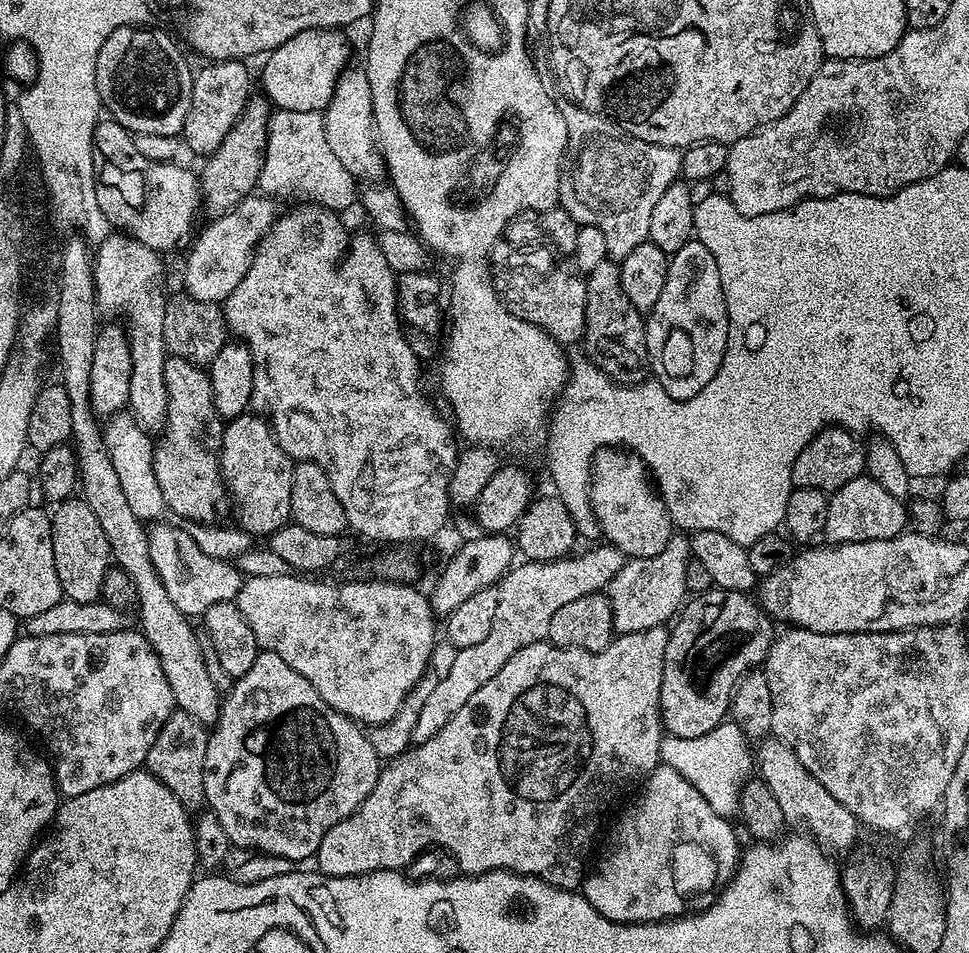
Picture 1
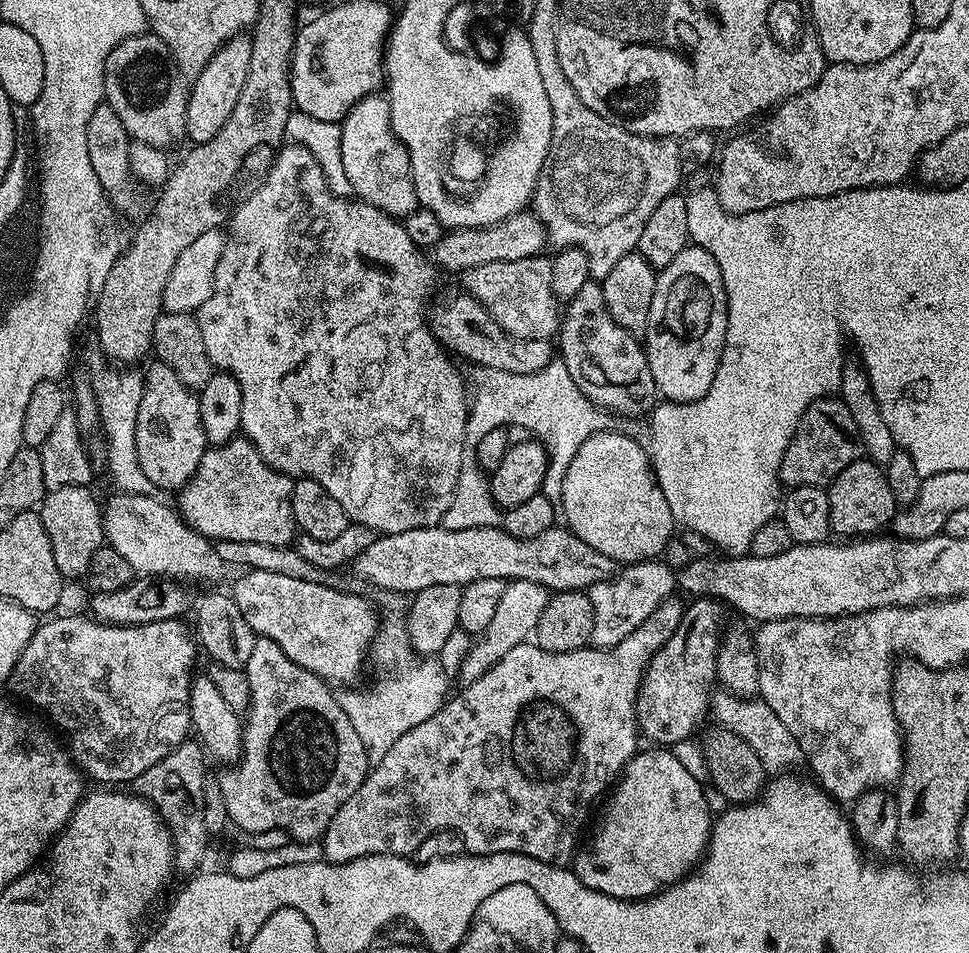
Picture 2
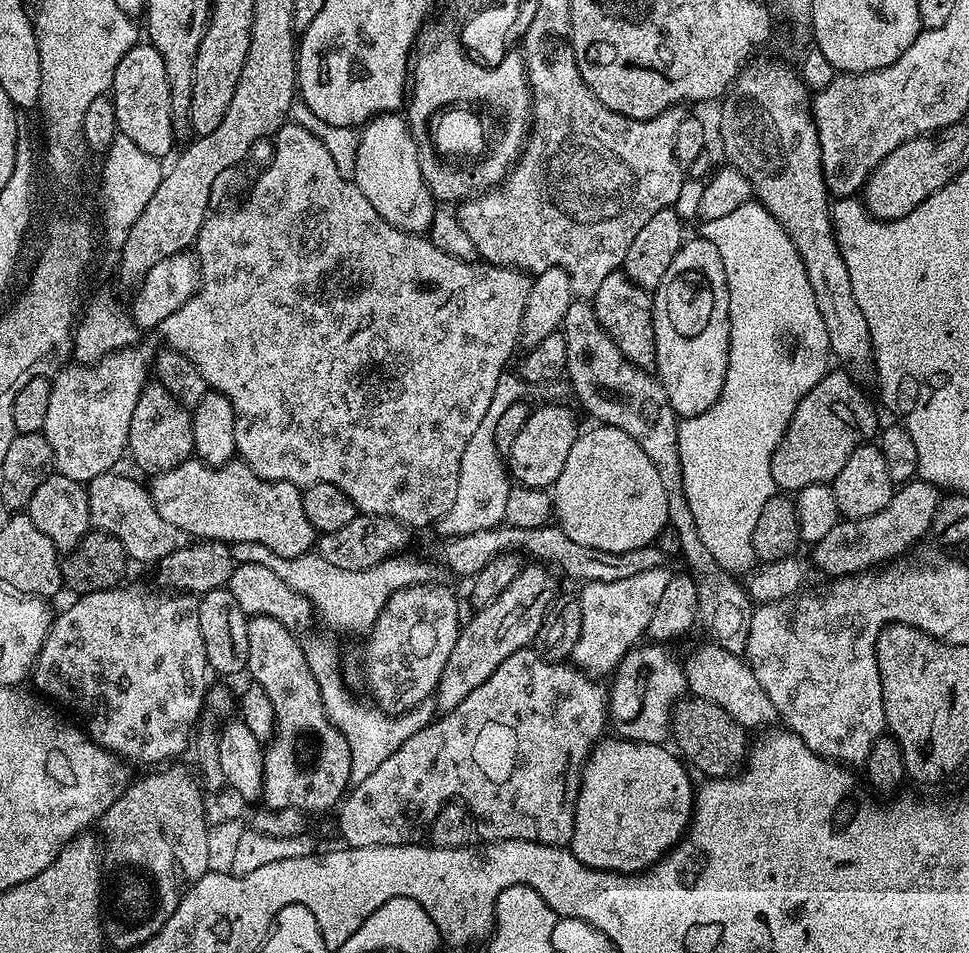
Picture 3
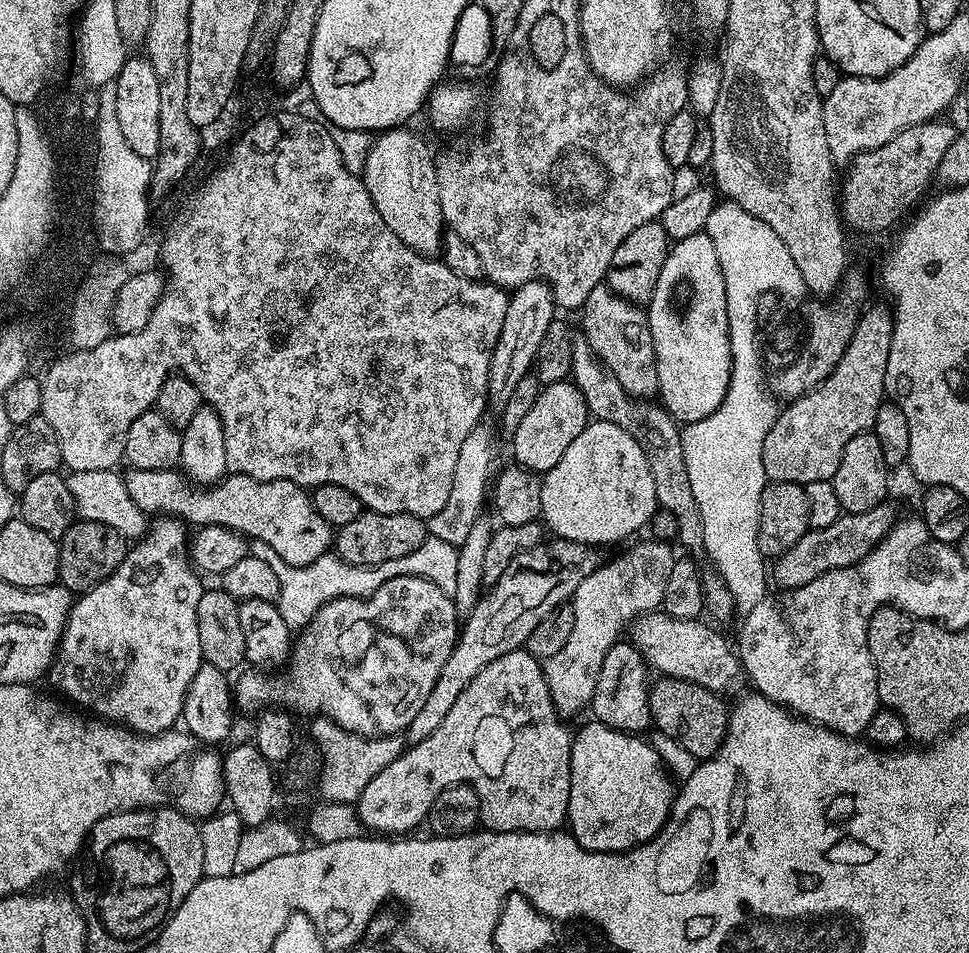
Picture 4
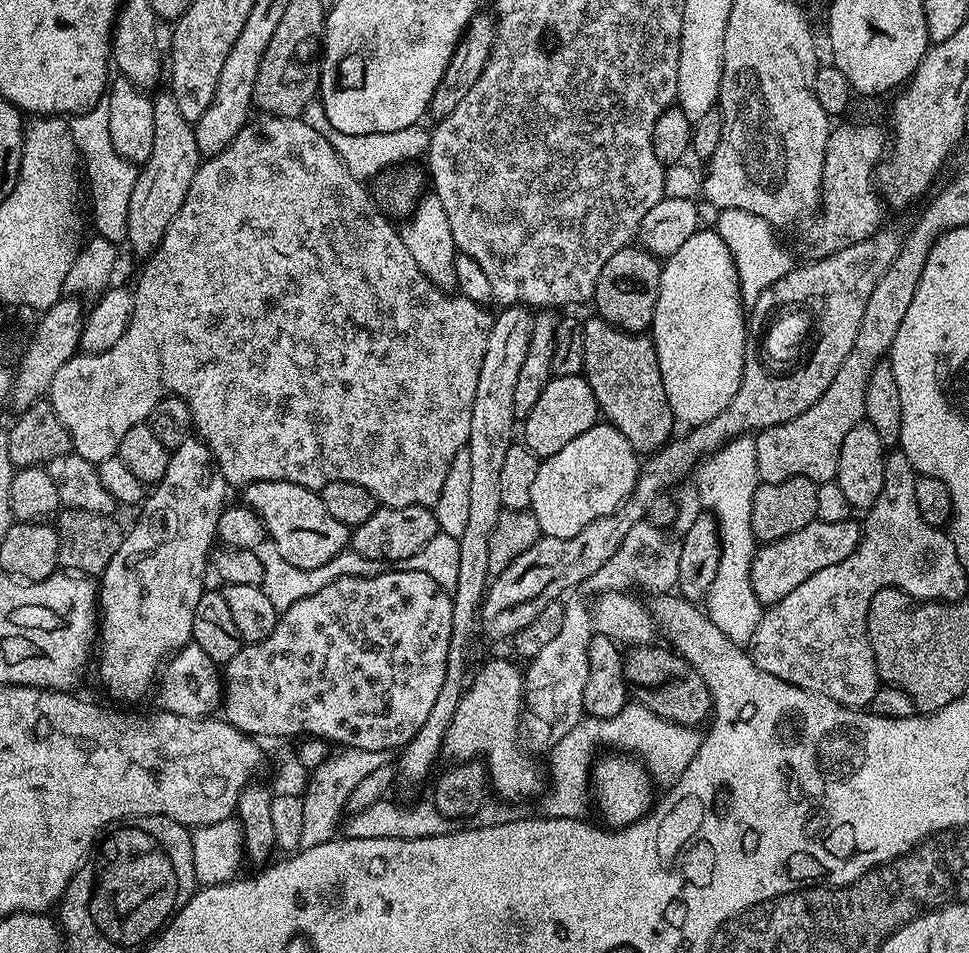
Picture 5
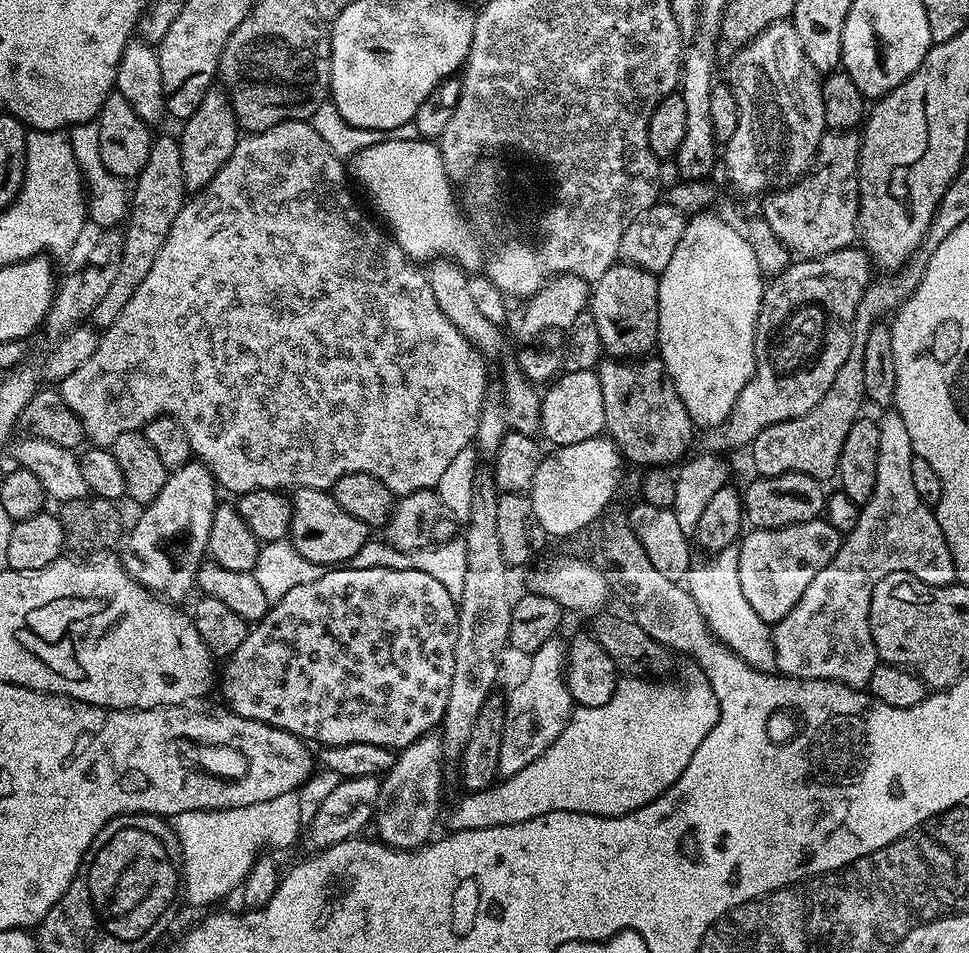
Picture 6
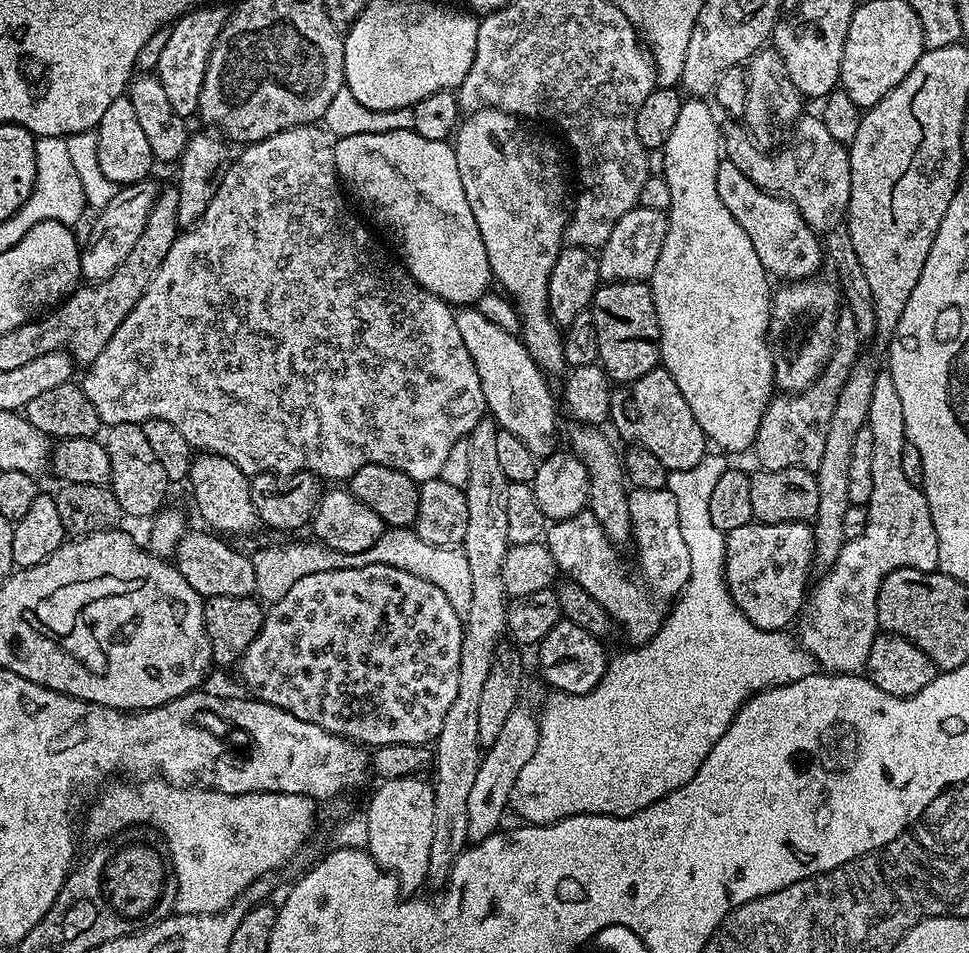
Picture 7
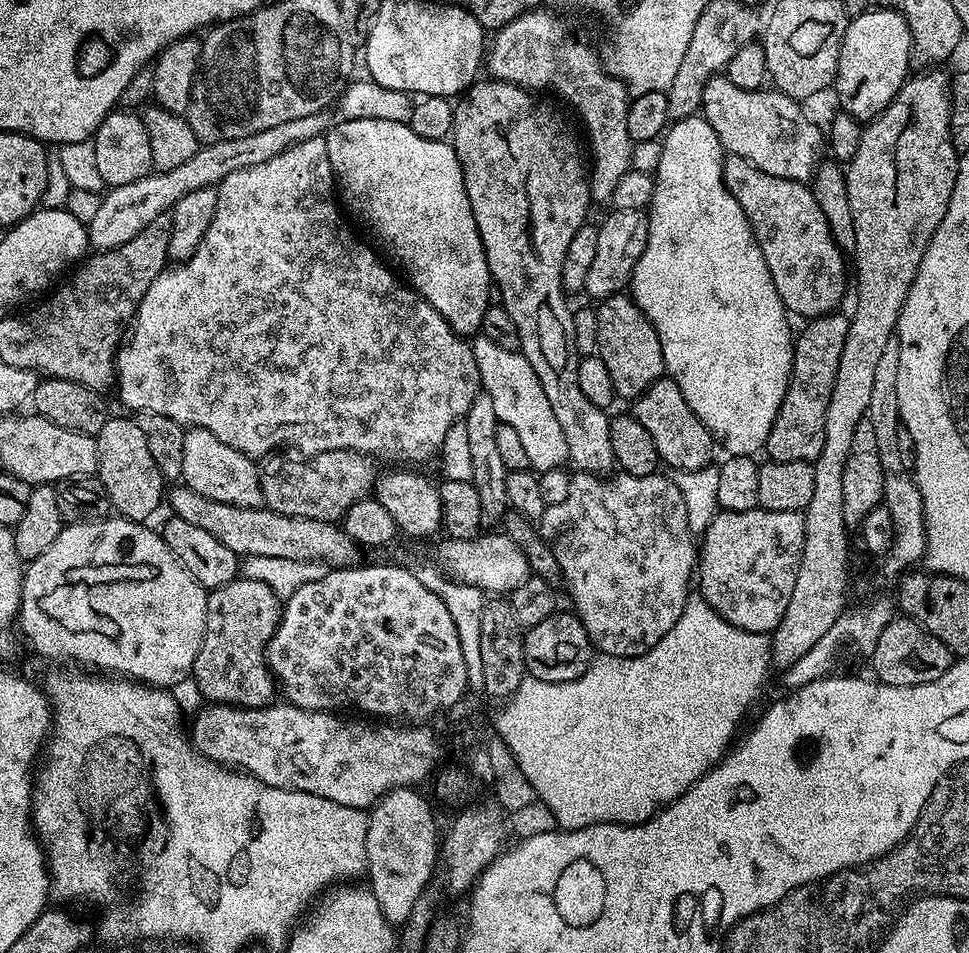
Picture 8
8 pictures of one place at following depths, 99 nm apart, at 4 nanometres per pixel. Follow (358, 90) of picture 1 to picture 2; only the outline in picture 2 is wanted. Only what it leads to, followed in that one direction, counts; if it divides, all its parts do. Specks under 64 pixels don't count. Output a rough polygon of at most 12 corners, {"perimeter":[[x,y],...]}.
{"perimeter":[[384,94],[339,121],[347,187],[393,218],[418,206]]}

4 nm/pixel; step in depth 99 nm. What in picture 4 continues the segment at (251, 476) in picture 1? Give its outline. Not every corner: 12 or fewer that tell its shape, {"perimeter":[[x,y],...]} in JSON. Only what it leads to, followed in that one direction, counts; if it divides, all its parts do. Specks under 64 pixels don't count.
{"perimeter":[[123,473],[145,514],[266,542],[290,566],[329,555],[332,525],[289,480]]}

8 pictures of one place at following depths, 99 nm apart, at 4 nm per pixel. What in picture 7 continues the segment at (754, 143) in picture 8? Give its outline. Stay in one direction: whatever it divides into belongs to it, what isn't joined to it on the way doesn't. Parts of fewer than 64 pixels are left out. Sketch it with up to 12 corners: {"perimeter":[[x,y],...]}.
{"perimeter":[[819,115],[760,152],[739,123],[722,152],[750,182],[791,200],[820,234],[845,215],[850,158]]}

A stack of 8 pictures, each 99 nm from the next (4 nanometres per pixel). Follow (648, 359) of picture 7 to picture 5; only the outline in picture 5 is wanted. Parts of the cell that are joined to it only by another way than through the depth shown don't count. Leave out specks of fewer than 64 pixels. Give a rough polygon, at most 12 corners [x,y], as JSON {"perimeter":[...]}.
{"perimeter":[[642,246],[618,250],[598,274],[595,311],[647,333],[661,267]]}

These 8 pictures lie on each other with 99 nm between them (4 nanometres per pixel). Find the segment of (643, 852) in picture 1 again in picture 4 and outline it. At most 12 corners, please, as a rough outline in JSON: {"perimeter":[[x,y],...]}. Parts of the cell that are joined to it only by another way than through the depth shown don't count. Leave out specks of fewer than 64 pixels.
{"perimeter":[[643,735],[572,740],[566,824],[586,850],[663,830],[678,788]]}

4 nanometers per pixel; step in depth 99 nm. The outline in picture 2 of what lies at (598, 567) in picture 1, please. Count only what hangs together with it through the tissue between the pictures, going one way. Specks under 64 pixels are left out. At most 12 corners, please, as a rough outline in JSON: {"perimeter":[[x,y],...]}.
{"perimeter":[[505,583],[502,602],[460,664],[472,684],[535,633],[550,592]]}

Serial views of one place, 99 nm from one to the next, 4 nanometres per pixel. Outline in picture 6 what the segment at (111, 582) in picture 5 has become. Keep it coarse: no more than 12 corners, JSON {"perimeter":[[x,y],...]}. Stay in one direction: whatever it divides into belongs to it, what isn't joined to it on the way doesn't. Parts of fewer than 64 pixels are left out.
{"perimeter":[[205,464],[169,472],[123,541],[163,599],[193,591],[218,507]]}

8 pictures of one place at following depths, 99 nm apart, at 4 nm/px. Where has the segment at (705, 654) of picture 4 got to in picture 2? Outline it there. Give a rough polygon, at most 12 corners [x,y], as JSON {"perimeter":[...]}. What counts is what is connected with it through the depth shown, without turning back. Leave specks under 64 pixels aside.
{"perimeter":[[712,694],[719,727],[758,754],[765,773],[801,763],[794,734],[763,700]]}

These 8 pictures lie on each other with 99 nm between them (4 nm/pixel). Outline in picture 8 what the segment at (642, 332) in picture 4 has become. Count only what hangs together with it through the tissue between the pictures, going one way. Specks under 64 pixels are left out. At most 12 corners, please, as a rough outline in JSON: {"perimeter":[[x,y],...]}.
{"perimeter":[[671,378],[630,412],[669,469],[713,463],[712,435]]}

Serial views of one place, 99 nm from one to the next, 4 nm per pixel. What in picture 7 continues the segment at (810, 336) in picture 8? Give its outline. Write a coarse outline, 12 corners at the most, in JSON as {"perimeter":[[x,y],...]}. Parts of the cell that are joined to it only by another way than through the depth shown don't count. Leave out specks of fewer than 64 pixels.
{"perimeter":[[837,314],[820,377],[777,395],[754,453],[763,471],[818,470],[838,394],[861,355],[854,314]]}

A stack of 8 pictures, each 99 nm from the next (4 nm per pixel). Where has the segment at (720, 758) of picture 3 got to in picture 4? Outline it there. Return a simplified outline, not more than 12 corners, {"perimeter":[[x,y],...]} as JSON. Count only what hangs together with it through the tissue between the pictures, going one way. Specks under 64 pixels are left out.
{"perimeter":[[694,682],[651,685],[650,720],[697,761],[728,737],[729,705]]}

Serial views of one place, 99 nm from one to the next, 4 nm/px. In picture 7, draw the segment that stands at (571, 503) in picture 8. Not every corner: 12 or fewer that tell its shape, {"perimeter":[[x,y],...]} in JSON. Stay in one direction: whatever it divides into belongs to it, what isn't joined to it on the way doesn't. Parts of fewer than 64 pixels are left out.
{"perimeter":[[667,487],[628,494],[635,584],[590,510],[557,520],[557,569],[643,646],[690,578]]}

